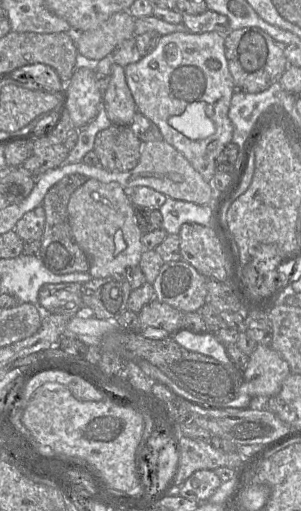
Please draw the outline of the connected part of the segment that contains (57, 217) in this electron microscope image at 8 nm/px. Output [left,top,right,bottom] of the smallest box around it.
[40,174,89,274]

